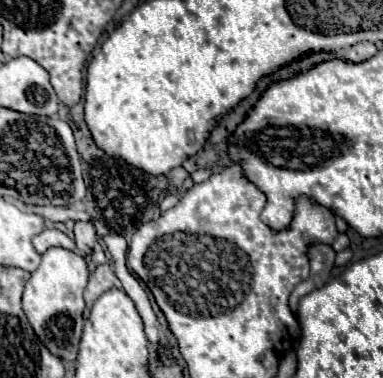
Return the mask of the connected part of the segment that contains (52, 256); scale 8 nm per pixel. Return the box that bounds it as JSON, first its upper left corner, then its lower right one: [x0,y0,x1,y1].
[23,246,89,360]

